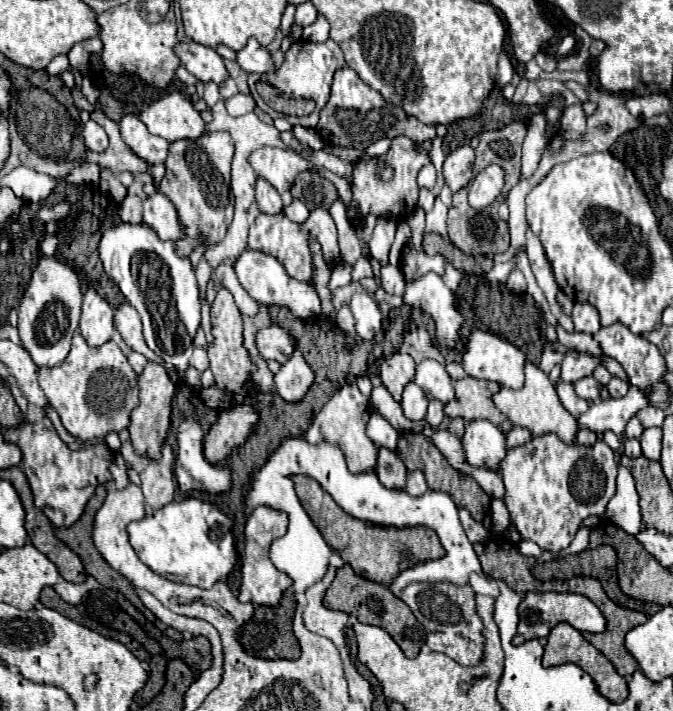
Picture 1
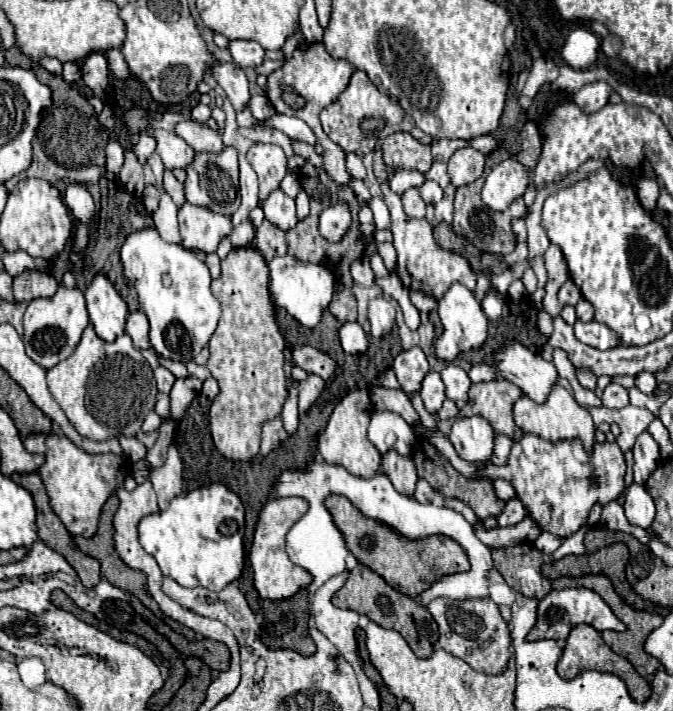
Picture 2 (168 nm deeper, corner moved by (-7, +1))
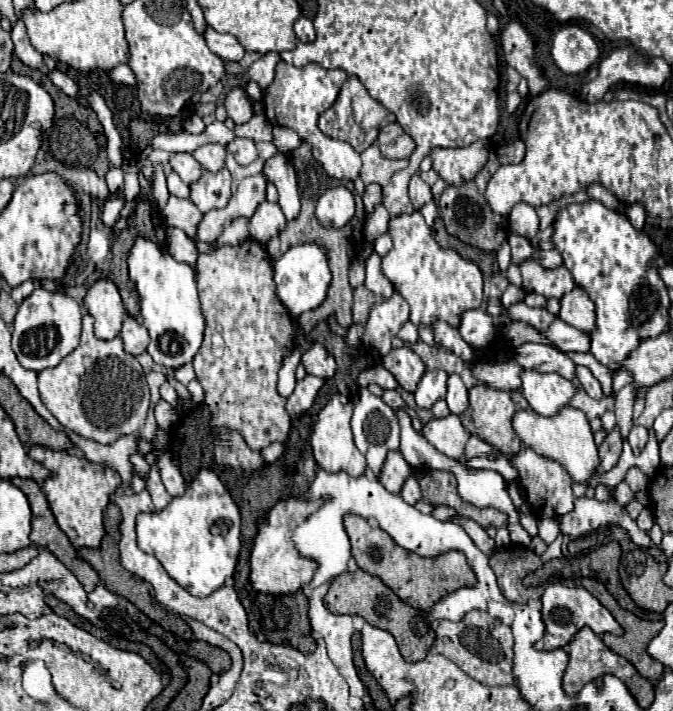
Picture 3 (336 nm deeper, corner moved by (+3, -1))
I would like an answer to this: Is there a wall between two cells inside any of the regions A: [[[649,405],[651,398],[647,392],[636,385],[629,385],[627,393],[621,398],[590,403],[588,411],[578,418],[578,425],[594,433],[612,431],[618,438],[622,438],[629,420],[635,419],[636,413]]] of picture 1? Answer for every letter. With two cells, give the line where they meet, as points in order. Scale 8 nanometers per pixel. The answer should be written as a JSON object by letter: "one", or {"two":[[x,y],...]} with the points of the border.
{"A":"one"}

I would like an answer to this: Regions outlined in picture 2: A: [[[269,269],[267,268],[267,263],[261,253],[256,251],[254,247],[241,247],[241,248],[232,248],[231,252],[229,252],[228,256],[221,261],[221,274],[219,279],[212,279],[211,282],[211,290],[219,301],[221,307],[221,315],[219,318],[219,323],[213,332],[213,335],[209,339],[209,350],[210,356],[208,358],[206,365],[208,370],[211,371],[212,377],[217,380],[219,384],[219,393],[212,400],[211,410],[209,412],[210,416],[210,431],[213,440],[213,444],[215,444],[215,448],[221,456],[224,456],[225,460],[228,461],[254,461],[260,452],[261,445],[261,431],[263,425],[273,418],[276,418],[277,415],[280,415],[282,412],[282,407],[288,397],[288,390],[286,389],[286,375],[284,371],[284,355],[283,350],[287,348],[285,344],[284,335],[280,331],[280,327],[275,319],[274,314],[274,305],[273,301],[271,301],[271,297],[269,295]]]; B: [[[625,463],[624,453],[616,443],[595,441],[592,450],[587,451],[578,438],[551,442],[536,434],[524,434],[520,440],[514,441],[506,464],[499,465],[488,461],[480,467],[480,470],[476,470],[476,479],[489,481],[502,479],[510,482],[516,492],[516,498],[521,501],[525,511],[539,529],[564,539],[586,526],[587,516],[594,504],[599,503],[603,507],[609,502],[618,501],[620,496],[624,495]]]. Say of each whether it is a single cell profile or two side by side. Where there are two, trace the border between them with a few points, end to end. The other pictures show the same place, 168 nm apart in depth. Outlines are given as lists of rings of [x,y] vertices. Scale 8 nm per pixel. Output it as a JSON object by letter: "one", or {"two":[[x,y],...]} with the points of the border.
{"A":"one","B":"one"}

